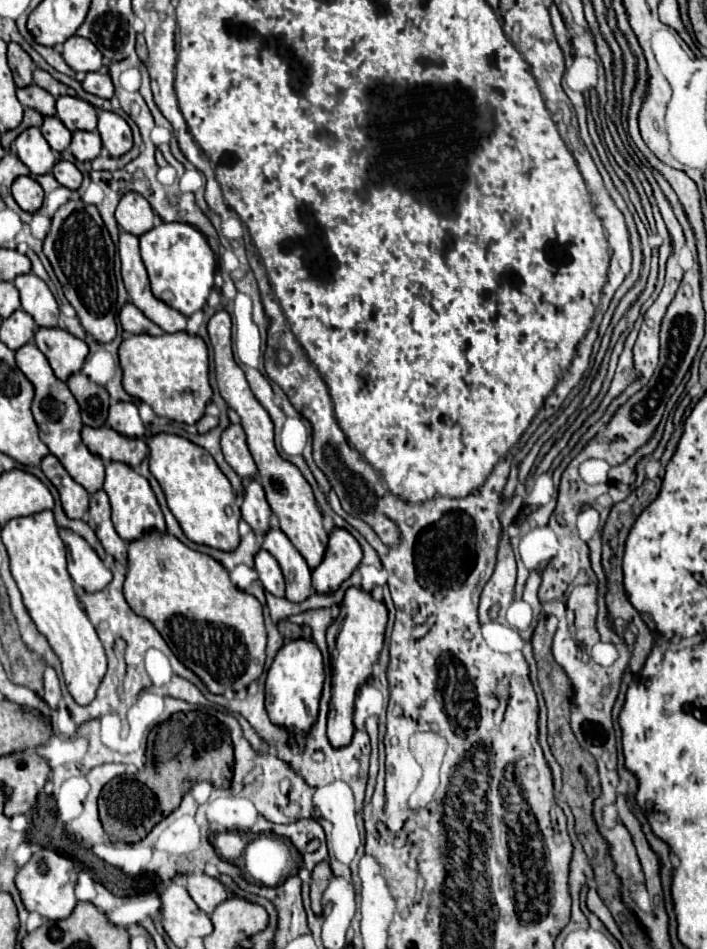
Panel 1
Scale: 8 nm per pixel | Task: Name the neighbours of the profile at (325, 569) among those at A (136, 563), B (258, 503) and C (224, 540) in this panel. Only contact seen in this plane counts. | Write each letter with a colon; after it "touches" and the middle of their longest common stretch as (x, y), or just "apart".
A: apart
B: apart
C: apart

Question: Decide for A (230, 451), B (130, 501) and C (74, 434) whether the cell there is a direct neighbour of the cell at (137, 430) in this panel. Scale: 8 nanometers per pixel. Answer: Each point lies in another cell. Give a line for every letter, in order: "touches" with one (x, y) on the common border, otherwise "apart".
A: apart
B: apart
C: apart

